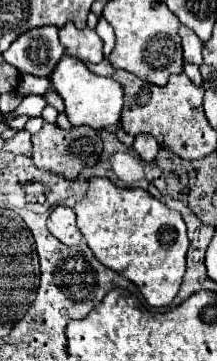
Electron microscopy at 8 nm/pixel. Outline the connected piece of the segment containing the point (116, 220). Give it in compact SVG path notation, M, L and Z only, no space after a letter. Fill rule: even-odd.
M106 177L88 181L86 197L74 207L78 229L96 259L138 285L152 307L166 307L178 295L186 271L186 223L178 211L168 209L162 201L144 189L116 187Z

